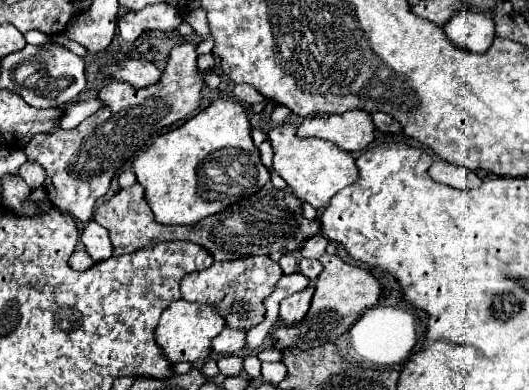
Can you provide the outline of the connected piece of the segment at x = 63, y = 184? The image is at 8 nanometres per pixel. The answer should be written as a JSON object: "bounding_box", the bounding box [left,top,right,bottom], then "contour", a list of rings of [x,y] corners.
{"bounding_box":[27,42,203,222],"contour":[[[193,42],[173,46],[169,64],[159,84],[137,90],[127,82],[113,80],[99,92],[99,98],[105,102],[103,112],[89,116],[75,130],[57,128],[49,134],[37,134],[27,144],[27,158],[39,162],[47,172],[43,186],[49,202],[55,208],[71,214],[79,222],[89,222],[95,200],[109,190],[111,178],[123,168],[123,164],[137,156],[149,144],[149,138],[153,138],[155,132],[185,120],[185,116],[191,116],[199,108],[203,80],[195,64],[195,48],[197,44]]]}

